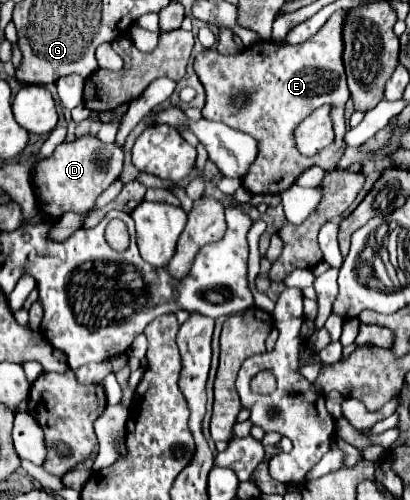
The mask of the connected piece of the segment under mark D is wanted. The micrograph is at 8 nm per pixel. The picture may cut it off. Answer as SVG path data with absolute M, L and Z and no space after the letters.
M79 137L71 143L61 143L55 153L41 161L33 177L33 191L37 195L41 211L57 221L63 213L75 211L85 213L93 209L97 197L121 175L123 169L123 149L115 143L101 143L95 137Z

